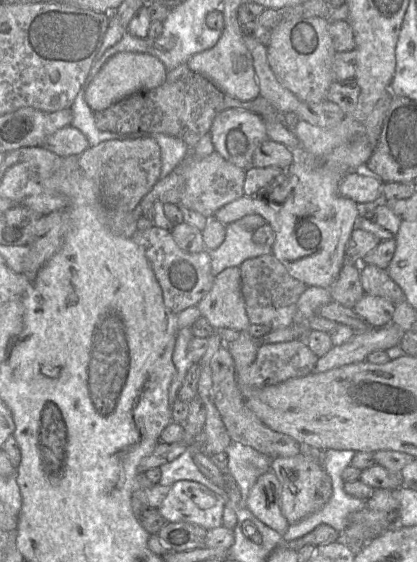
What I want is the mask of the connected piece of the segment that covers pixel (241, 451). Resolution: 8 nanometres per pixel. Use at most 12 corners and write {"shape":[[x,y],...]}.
{"shape":[[239,442],[227,447],[230,474],[247,501],[257,479],[267,470],[253,466],[262,453]]}

